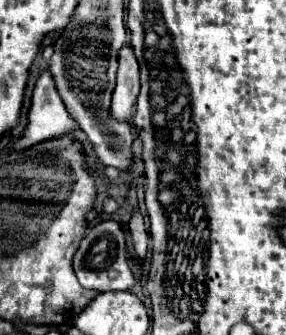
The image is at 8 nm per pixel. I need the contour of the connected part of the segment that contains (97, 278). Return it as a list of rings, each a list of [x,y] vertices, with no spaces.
[[[100,222],[94,226],[88,236],[80,242],[74,260],[74,274],[82,288],[96,290],[96,292],[110,292],[110,290],[126,290],[134,286],[134,274],[126,260],[126,232],[118,222]]]

